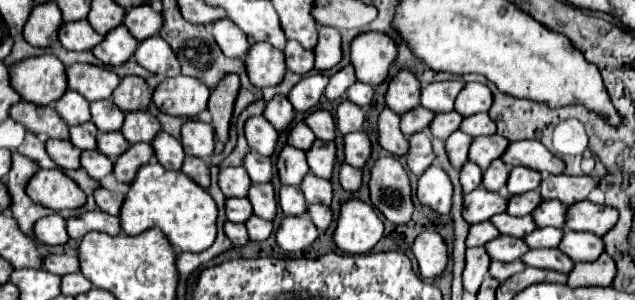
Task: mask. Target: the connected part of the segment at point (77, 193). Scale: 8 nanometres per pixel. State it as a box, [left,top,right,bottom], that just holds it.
[26,170,86,210]

